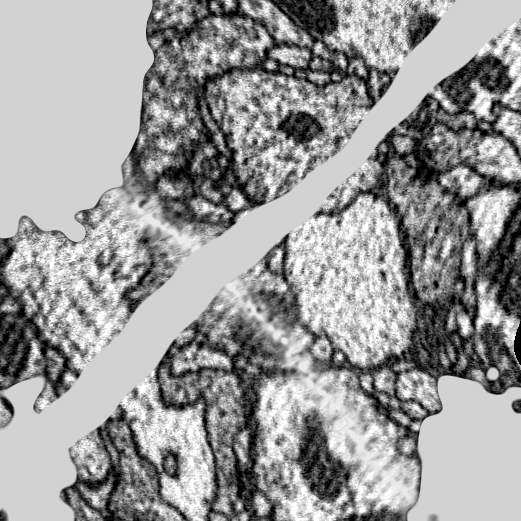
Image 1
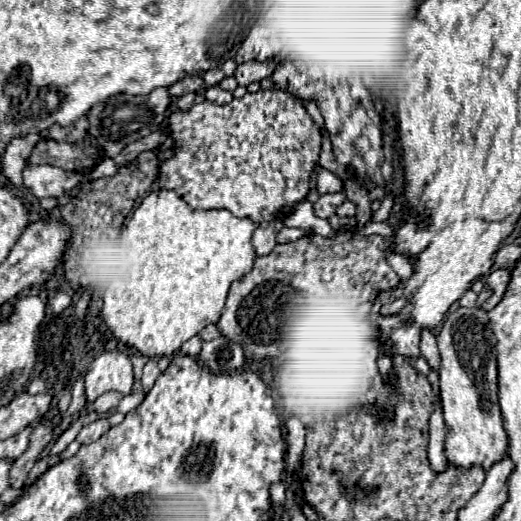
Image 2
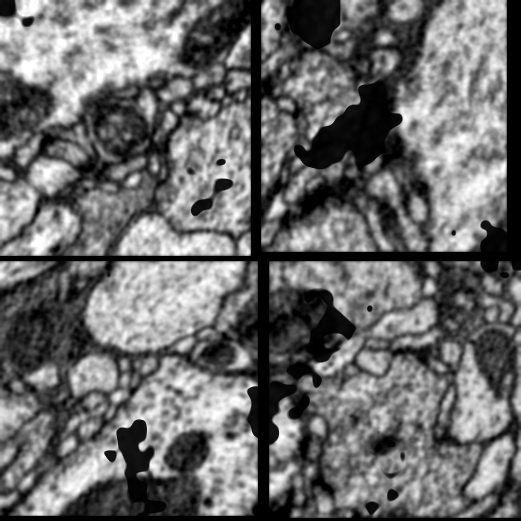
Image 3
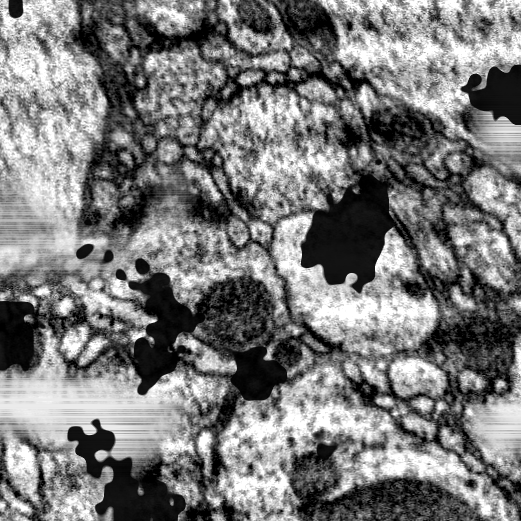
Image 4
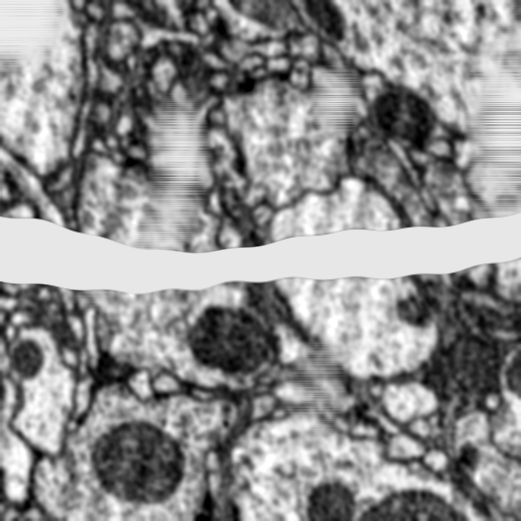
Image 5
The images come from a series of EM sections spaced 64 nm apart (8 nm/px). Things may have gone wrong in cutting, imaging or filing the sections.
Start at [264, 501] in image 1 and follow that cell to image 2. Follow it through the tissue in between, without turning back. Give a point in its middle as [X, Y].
[277, 492]

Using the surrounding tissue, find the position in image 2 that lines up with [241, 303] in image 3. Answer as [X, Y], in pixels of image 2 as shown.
[245, 292]

